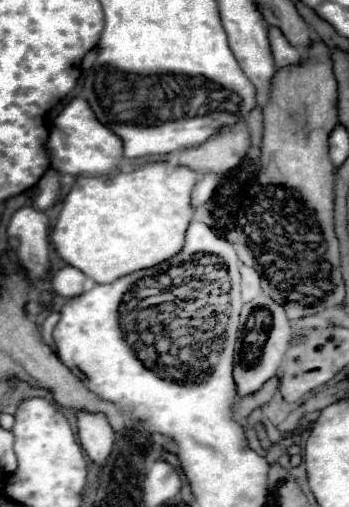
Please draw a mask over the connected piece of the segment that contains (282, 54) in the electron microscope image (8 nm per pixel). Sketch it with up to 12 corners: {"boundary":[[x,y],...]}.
{"boundary":[[269,27],[277,67],[295,63],[303,49],[293,47],[279,27]]}

